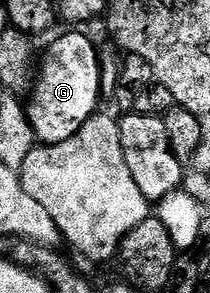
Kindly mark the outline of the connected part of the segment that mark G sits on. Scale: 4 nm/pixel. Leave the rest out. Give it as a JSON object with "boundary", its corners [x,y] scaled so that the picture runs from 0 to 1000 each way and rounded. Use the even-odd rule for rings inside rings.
{"boundary":[[[386,102],[290,123],[219,177],[186,218],[186,256],[148,304],[157,345],[133,345],[129,392],[162,468],[200,495],[319,485],[467,379],[462,338],[486,338],[481,198],[457,164]]]}

